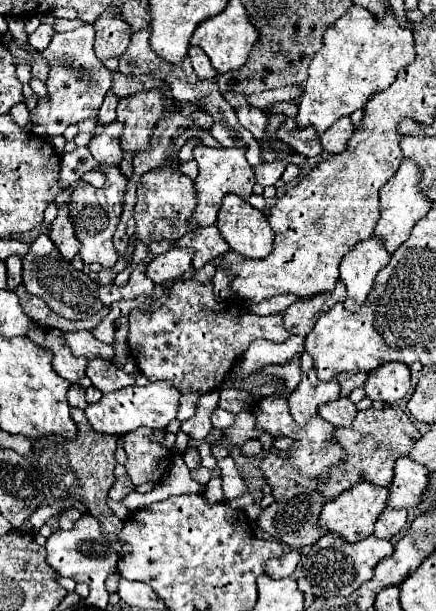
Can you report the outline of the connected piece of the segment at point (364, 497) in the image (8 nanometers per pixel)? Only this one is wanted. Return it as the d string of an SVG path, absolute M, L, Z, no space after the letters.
M363 481L363 483L347 489L337 499L325 503L325 507L319 515L319 527L335 533L339 539L343 539L347 543L357 543L373 533L375 521L381 515L381 511L385 509L387 497L389 497L389 487L377 487L377 485Z

